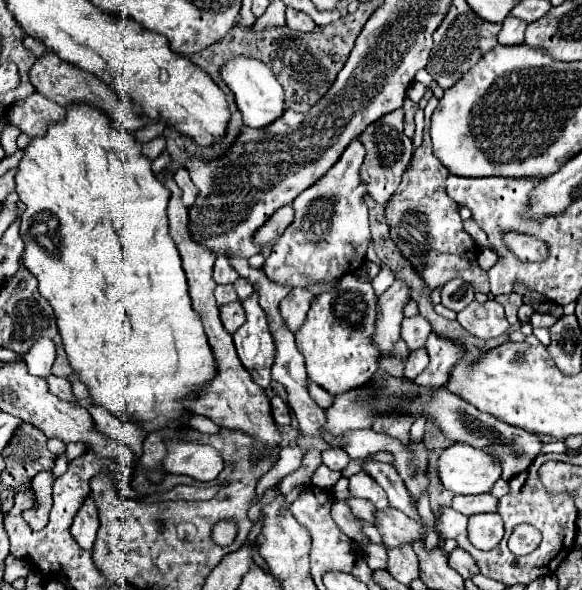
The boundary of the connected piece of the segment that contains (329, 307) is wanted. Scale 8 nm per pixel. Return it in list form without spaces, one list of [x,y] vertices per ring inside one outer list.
[[[344,275],[334,289],[312,299],[306,321],[294,333],[296,347],[306,357],[310,381],[320,385],[330,395],[342,395],[368,385],[378,371],[380,351],[372,345],[376,301],[378,299],[368,281],[360,281],[356,275]]]

